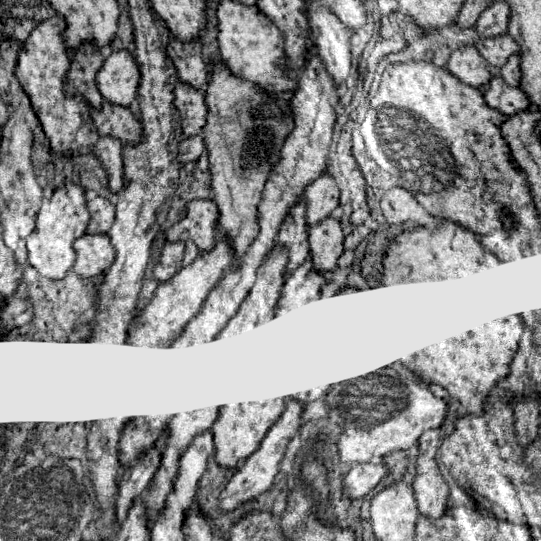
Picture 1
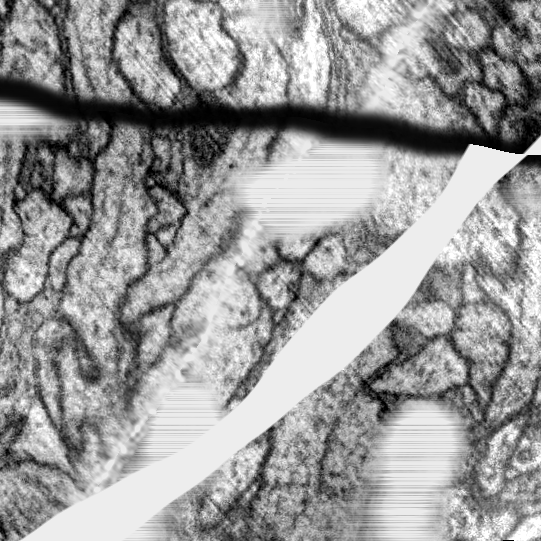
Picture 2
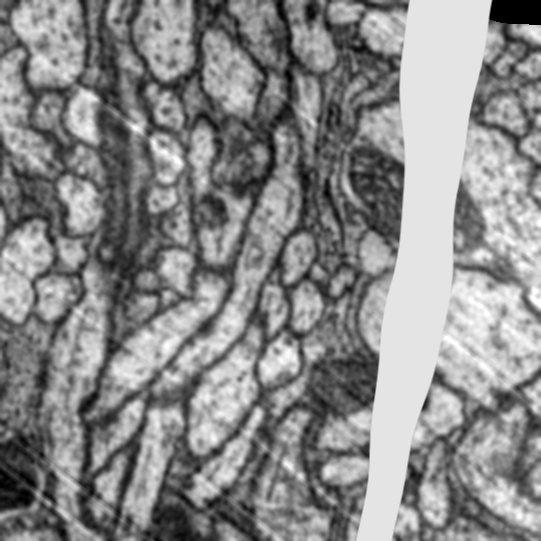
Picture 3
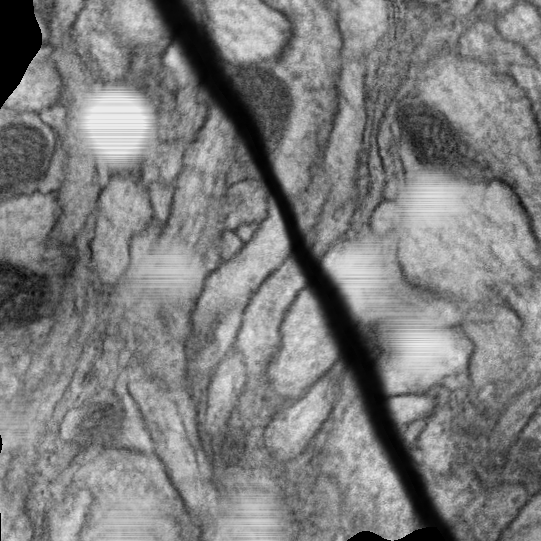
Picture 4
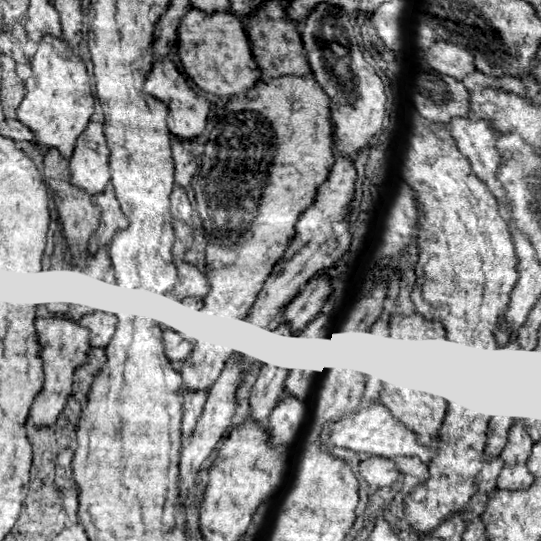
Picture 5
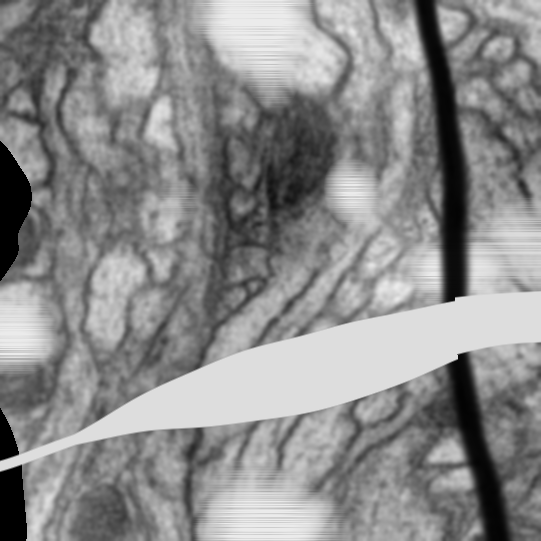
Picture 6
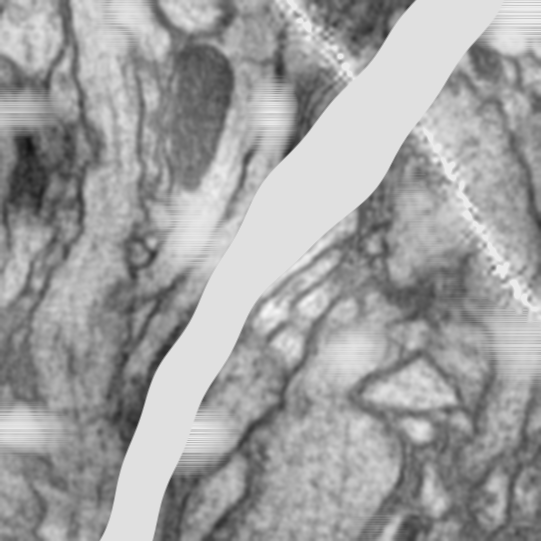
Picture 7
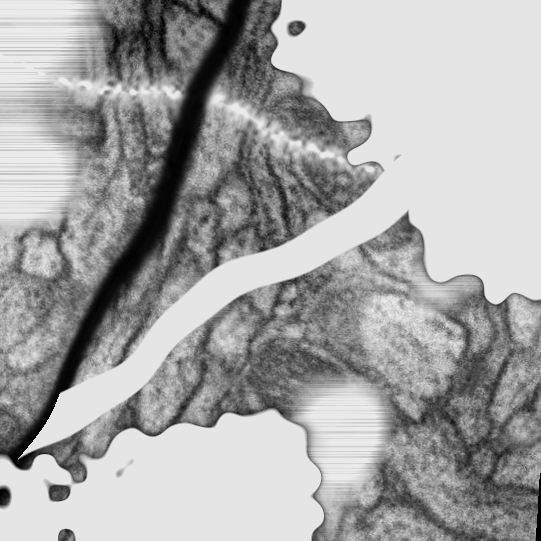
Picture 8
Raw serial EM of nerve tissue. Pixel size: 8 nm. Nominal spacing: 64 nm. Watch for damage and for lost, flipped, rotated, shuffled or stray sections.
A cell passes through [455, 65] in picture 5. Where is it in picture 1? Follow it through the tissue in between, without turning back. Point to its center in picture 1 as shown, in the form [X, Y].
[497, 51]

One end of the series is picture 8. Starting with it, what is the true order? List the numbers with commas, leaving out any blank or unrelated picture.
8, 1, 3, 6, 4, 2, 7, 5

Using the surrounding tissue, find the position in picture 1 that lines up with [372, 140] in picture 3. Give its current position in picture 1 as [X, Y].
[400, 103]

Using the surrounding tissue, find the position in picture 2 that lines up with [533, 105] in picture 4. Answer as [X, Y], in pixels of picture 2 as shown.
[484, 124]

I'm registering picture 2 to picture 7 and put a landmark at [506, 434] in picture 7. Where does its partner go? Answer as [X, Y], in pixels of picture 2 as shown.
[509, 409]

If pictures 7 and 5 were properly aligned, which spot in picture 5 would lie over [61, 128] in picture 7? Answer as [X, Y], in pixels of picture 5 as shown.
[89, 186]

